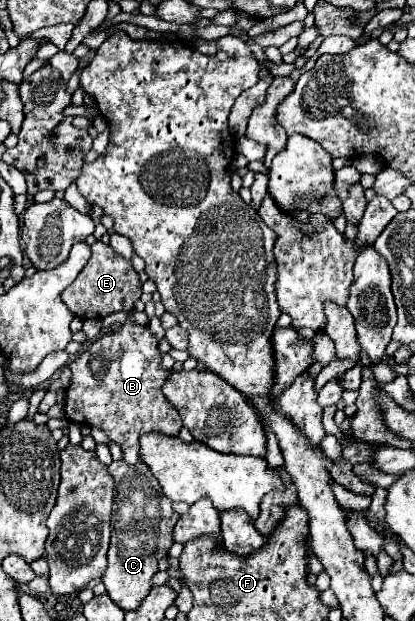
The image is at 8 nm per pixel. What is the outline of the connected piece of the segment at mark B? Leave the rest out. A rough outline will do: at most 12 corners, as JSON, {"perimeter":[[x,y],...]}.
{"perimeter":[[118,319],[70,361],[64,413],[134,465],[140,433],[178,435],[148,327]]}

